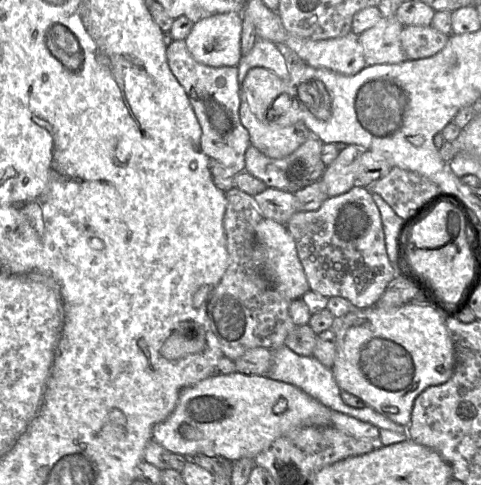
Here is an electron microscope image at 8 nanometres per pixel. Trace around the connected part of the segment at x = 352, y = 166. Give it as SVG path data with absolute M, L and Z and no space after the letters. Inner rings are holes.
M348 145L326 167L320 180L325 185L329 197L343 194L356 186L358 160L365 151L367 150L362 146Z

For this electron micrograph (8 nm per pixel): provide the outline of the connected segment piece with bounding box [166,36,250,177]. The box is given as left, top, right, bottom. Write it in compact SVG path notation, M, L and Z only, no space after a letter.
M167 36L166 57L169 68L183 87L201 127L201 150L216 159L232 176L245 170L245 152L250 136L240 121L240 84L238 67L211 67L197 62L189 53L185 40L172 40Z

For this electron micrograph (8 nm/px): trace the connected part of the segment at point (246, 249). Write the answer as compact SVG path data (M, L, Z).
M236 186L225 195L223 227L228 267L211 295L207 315L223 354L234 361L252 348L283 346L296 325L289 314L292 300L283 297L266 277L265 250L255 236L255 228L264 217L254 197Z

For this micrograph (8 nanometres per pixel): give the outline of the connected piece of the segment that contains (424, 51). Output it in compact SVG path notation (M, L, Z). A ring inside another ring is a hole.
M406 26L400 34L400 41L406 59L417 60L435 55L449 40L447 34L429 26Z

